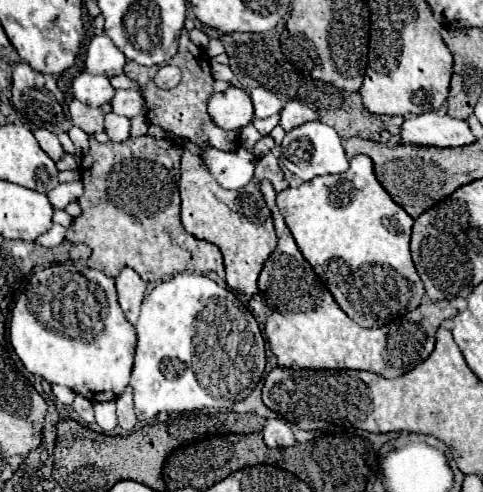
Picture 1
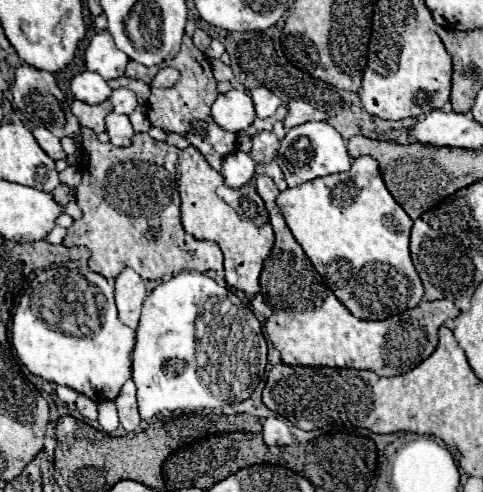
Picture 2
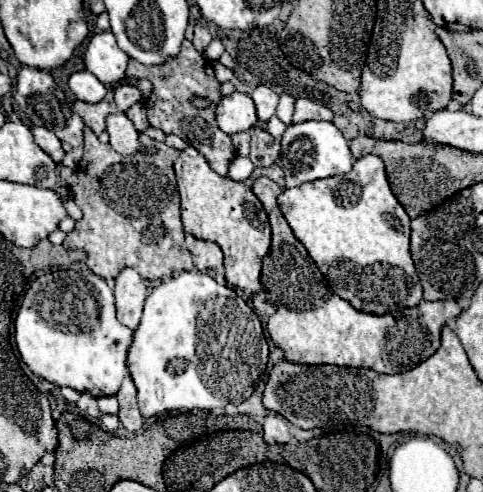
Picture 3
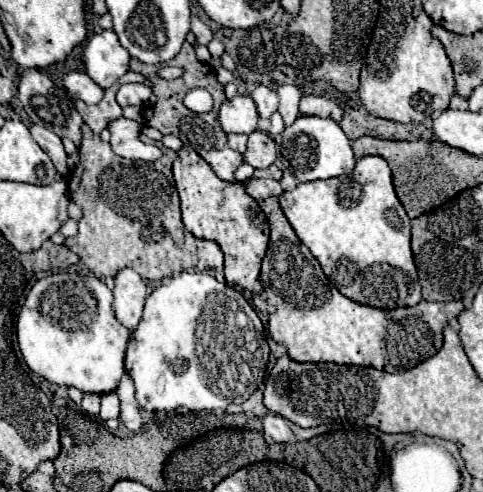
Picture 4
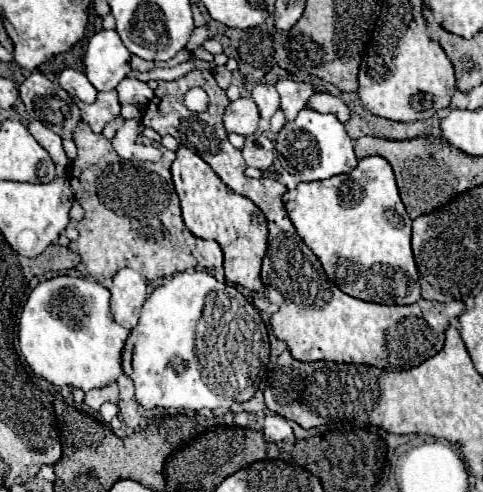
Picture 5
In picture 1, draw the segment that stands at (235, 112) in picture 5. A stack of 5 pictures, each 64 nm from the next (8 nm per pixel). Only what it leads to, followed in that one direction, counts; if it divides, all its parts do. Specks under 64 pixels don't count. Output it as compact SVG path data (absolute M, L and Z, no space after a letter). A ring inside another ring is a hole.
M236 86L226 92L214 94L208 102L208 114L224 130L242 130L254 118L254 108L250 96Z

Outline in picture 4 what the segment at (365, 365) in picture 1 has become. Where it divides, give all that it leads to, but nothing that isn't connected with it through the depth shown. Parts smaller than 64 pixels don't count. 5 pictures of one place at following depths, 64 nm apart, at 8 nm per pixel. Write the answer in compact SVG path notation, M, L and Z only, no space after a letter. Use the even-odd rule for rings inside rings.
M252 178L252 180L244 182L244 188L258 202L258 206L262 208L262 212L266 214L266 218L270 222L270 244L268 244L266 256L262 260L260 280L262 280L262 286L266 292L266 300L276 306L276 312L270 314L270 320L268 320L270 336L288 348L288 356L292 360L296 360L296 362L336 362L336 364L372 366L372 368L384 370L384 372L404 372L404 370L410 370L410 368L422 364L424 360L428 360L442 348L444 324L464 310L462 302L442 304L442 302L422 300L410 308L384 310L384 308L364 306L364 304L358 304L358 302L342 296L338 292L338 288L332 282L328 282L318 260L300 242L294 228L286 220L286 216L280 208L280 202L278 202L280 194L284 192L280 182Z

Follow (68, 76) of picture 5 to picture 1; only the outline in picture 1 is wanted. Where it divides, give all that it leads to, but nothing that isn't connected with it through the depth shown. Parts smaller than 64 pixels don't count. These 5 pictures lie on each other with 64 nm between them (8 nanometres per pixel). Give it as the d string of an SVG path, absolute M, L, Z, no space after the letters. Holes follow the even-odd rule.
M82 72L78 78L74 78L72 92L76 100L88 106L102 106L114 96L114 88L110 86L110 80L106 76L96 76L88 72Z

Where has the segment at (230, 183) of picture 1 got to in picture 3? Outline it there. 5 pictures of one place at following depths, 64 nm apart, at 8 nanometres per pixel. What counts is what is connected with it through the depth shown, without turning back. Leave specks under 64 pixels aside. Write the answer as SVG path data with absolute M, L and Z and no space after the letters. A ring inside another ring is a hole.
M238 156L232 164L230 164L230 178L236 180L236 182L242 182L246 180L254 170L254 164L250 162L250 158L246 156Z

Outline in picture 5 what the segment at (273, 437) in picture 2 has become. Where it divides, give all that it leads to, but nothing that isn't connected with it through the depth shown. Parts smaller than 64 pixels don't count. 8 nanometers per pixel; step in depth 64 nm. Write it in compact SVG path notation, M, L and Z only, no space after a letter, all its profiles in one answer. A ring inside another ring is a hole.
M268 412L266 420L264 420L264 440L266 442L284 442L284 440L296 440L296 438L284 416Z

